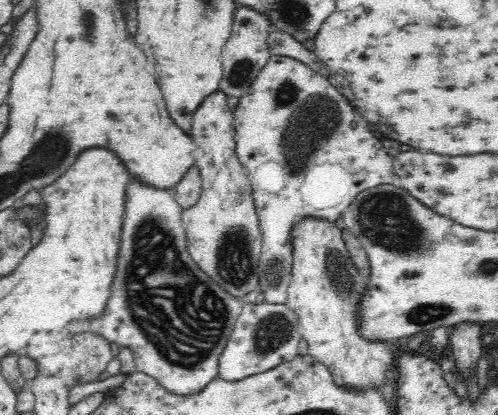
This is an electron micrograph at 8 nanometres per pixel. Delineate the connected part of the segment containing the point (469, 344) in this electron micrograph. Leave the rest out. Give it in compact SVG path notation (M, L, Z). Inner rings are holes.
M458 323L450 330L449 344L445 355L454 361L458 382L464 382L470 376L470 369L475 367L482 356L480 323Z

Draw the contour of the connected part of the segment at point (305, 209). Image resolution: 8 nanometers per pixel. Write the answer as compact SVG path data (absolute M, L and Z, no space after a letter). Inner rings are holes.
M270 55L268 64L260 70L260 74L250 81L250 92L247 95L238 97L238 108L232 108L233 127L235 132L235 153L238 162L246 168L248 180L254 188L252 196L254 196L254 204L256 204L256 212L260 218L260 230L262 232L270 232L270 240L278 240L278 246L290 246L292 226L301 222L302 218L323 218L330 220L330 223L335 221L349 207L352 199L363 189L372 188L379 184L394 185L395 174L392 170L392 159L386 149L380 144L378 136L374 136L374 132L370 132L370 124L362 118L360 112L354 112L354 108L350 108L349 100L342 92L335 90L335 87L330 84L328 79L321 76L308 67L308 65L298 62L295 58L287 56Z

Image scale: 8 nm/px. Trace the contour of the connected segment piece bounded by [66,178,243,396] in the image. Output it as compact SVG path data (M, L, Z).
M132 178L124 192L117 269L106 308L96 318L72 321L66 327L76 338L94 333L109 342L130 348L136 370L145 372L177 396L191 396L202 392L212 379L218 377L218 358L236 326L243 304L222 288L216 288L216 282L204 272L200 274L190 268L190 256L186 256L186 235L180 218L182 211L171 190L154 188Z

